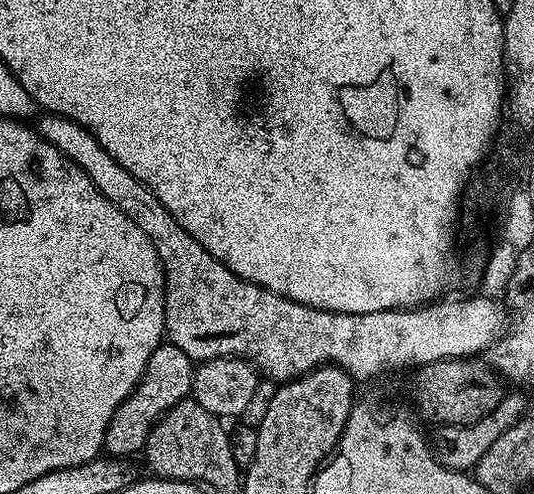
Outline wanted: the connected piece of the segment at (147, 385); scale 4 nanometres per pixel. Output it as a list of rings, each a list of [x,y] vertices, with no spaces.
[[[167,340],[160,344],[149,356],[149,364],[143,378],[135,386],[134,392],[115,409],[107,435],[103,441],[103,450],[112,458],[130,459],[130,454],[139,454],[147,443],[149,432],[159,421],[159,417],[169,408],[173,408],[191,392],[191,381],[195,375],[193,360],[181,348]]]

